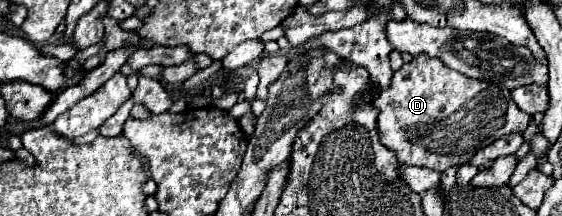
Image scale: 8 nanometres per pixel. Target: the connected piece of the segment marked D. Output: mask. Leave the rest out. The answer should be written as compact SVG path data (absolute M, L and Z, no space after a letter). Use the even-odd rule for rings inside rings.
M426 54L412 58L398 72L394 72L390 86L374 98L374 106L380 110L378 114L380 140L386 148L390 148L398 156L398 162L406 166L424 166L436 172L444 172L450 166L466 164L478 150L482 150L484 146L492 144L502 136L514 132L522 134L532 120L532 116L522 112L512 100L510 92L500 84L472 80L452 68L446 68L442 60L428 58Z

